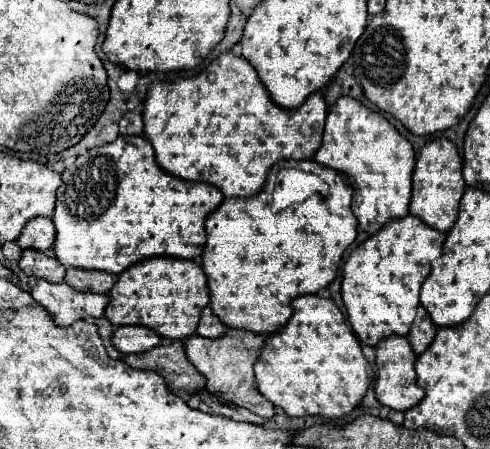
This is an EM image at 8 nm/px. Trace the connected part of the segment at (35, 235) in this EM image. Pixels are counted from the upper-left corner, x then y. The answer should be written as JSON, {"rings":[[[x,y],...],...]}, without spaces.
{"rings":[[[37,217],[25,223],[25,231],[17,237],[17,245],[21,249],[39,249],[39,251],[49,251],[55,241],[55,229],[49,217]]]}

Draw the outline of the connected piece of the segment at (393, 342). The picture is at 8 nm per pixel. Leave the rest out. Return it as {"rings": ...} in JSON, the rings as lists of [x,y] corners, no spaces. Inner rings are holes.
{"rings":[[[389,335],[381,339],[381,343],[375,345],[375,357],[377,357],[377,381],[375,381],[375,395],[381,405],[387,405],[397,411],[405,411],[413,405],[417,405],[423,399],[423,389],[417,387],[415,381],[415,353],[409,345],[407,337],[401,335]]]}

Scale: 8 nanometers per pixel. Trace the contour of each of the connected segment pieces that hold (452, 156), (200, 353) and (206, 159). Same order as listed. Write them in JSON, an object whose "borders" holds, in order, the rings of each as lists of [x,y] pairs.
{"borders":[[[[445,137],[425,143],[413,171],[413,195],[411,195],[409,213],[419,217],[429,227],[445,233],[451,229],[451,225],[457,219],[459,199],[463,191],[465,191],[465,181],[461,175],[461,157],[457,153],[457,147]]],[[[227,329],[225,335],[217,339],[205,339],[201,335],[191,335],[183,343],[185,343],[187,359],[199,373],[207,377],[207,389],[211,393],[215,393],[223,401],[231,401],[239,407],[249,409],[255,415],[261,415],[261,417],[275,415],[275,407],[257,391],[255,375],[253,375],[253,363],[263,345],[263,335],[255,335],[245,329]]],[[[221,53],[195,77],[183,77],[177,81],[155,81],[147,89],[143,103],[143,133],[155,149],[155,159],[169,175],[177,175],[185,181],[213,183],[225,197],[251,197],[261,191],[267,169],[279,159],[311,159],[319,149],[327,107],[321,93],[311,93],[309,99],[297,109],[277,107],[267,89],[257,77],[253,65],[247,59],[229,53]]]]}

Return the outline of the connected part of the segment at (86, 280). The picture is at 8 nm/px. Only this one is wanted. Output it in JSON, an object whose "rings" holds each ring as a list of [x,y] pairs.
{"rings":[[[67,269],[65,283],[91,293],[109,293],[113,283],[117,281],[117,275],[105,273],[105,271],[89,271],[89,269]]]}

